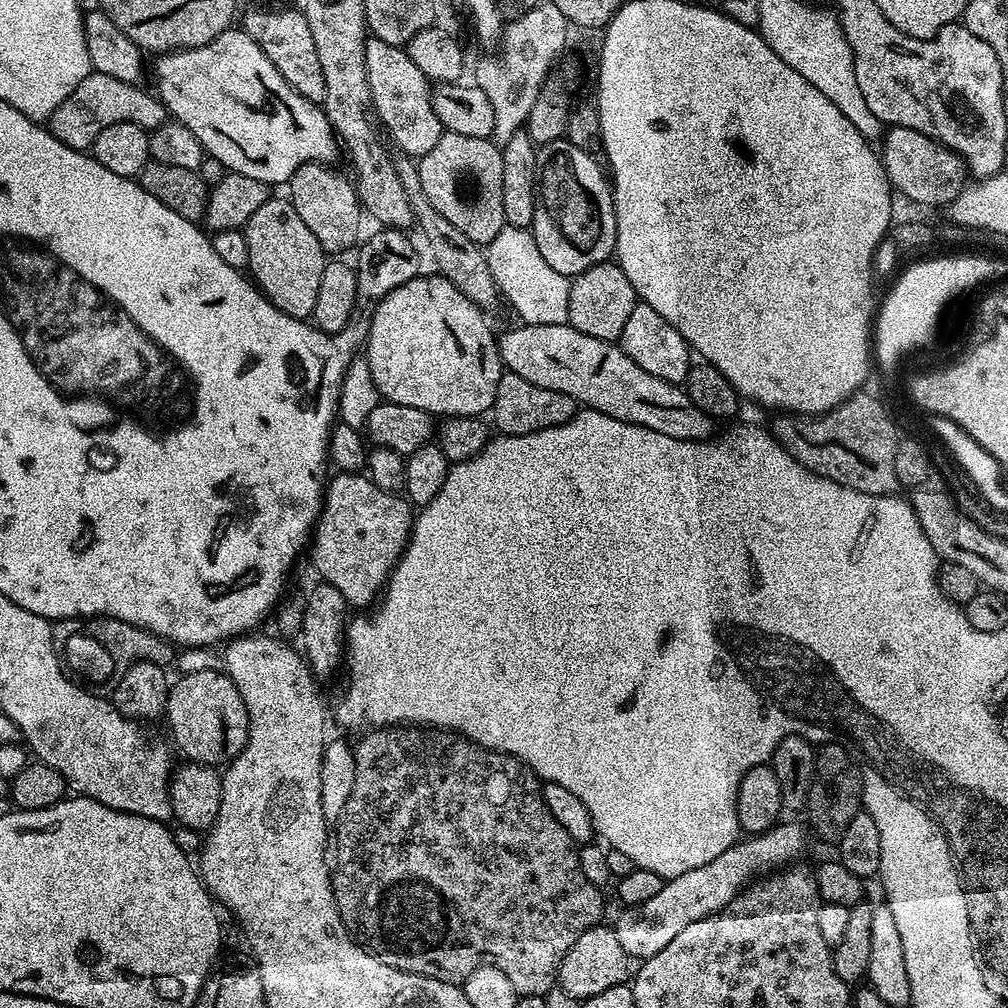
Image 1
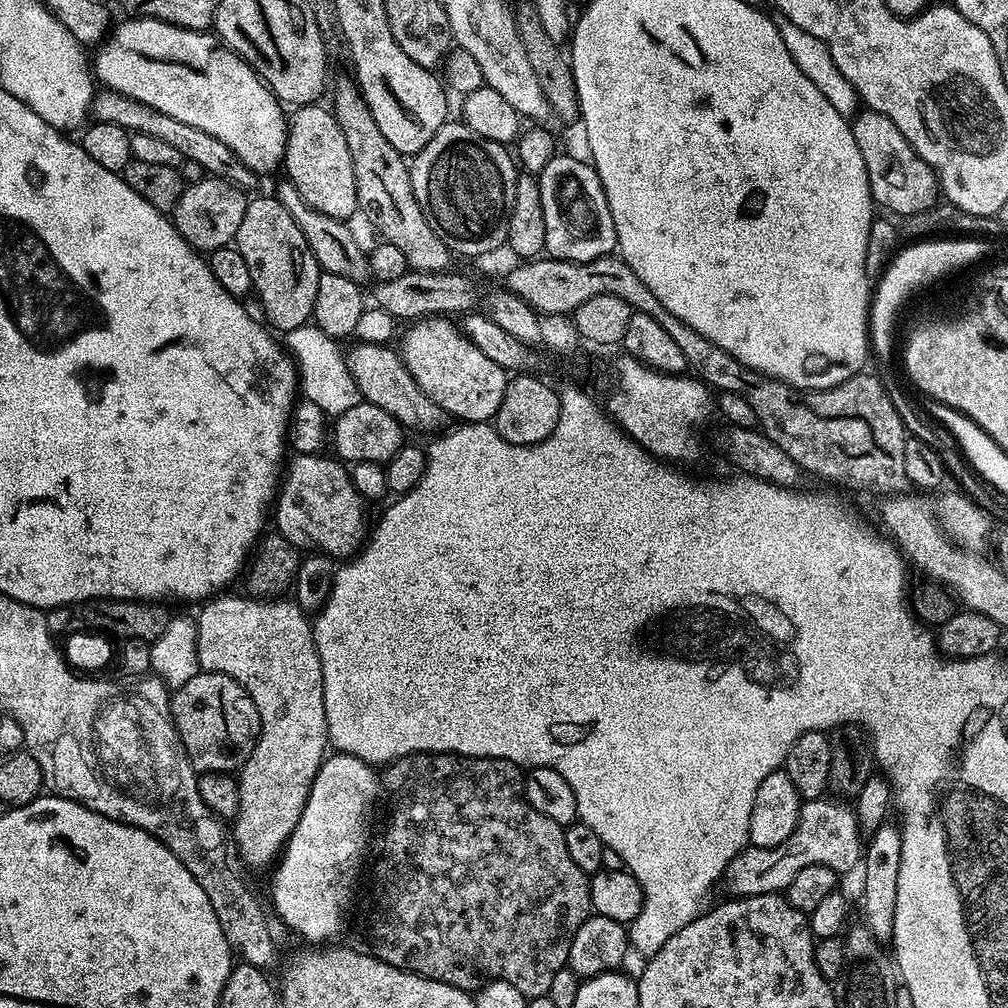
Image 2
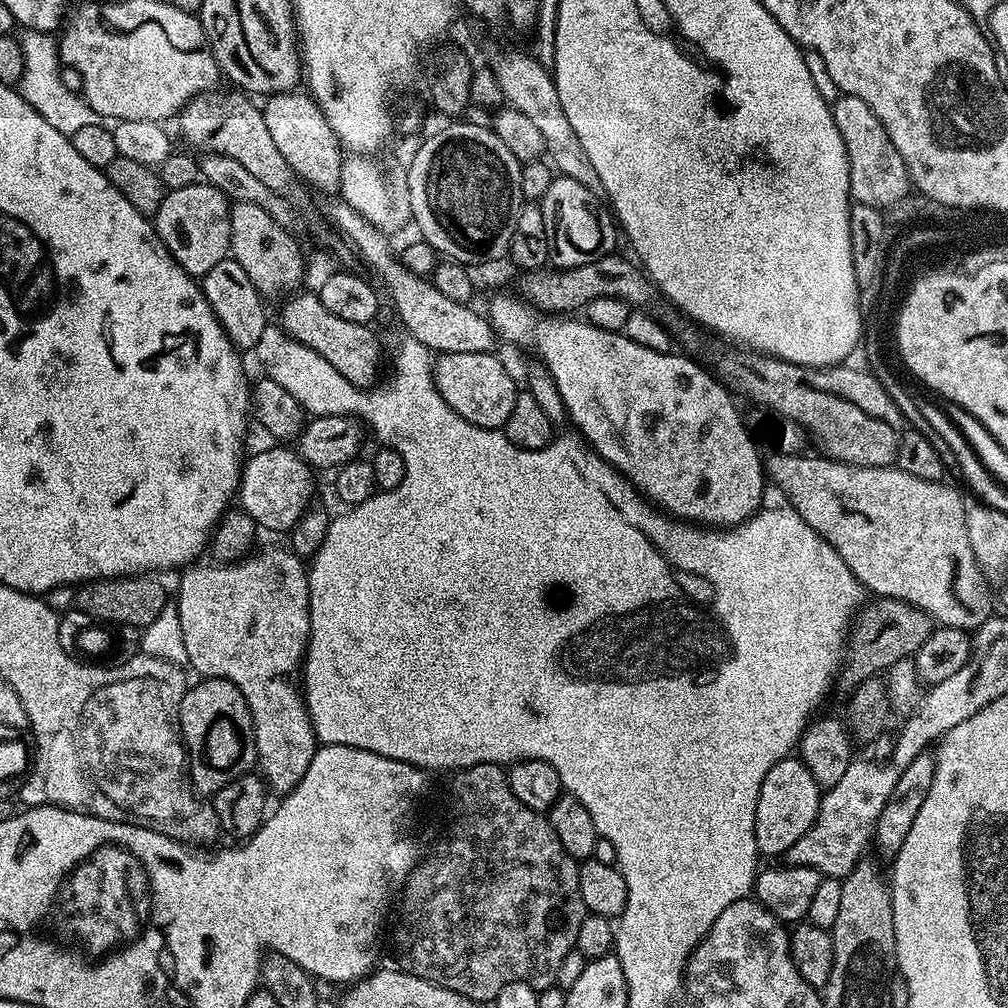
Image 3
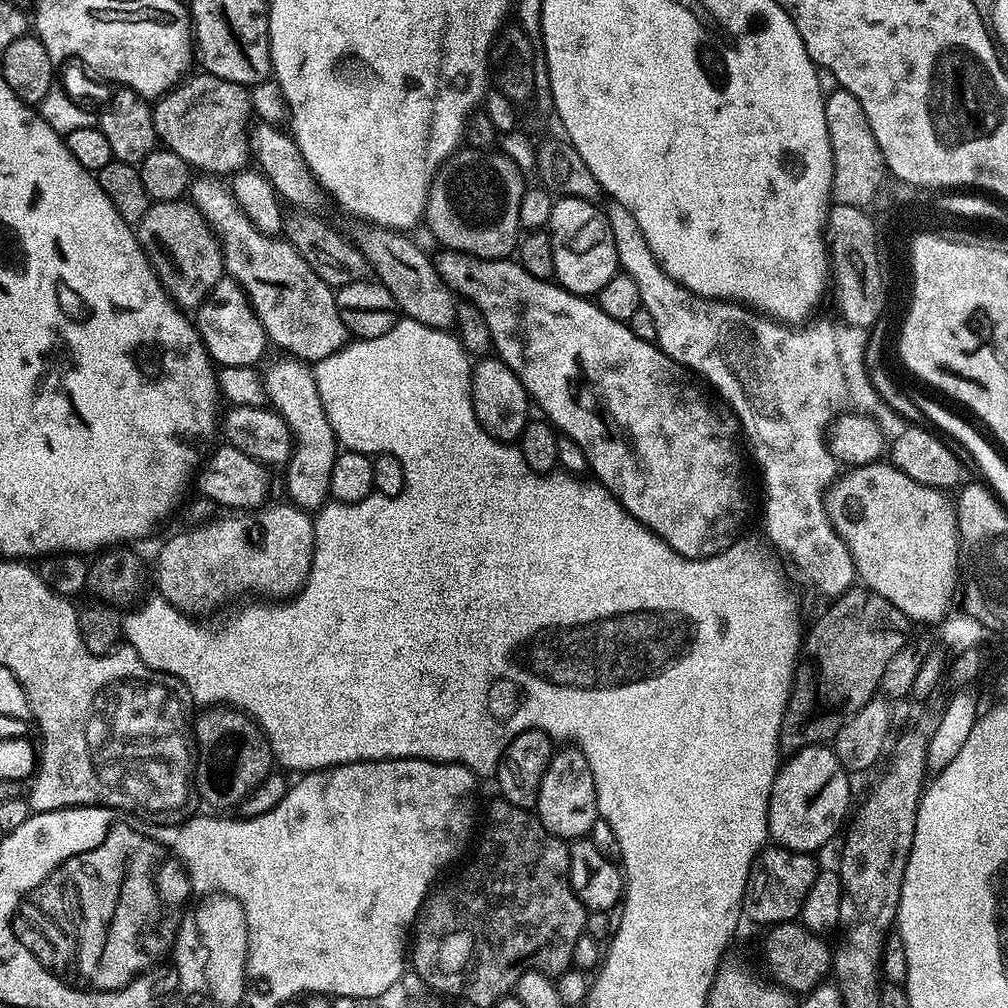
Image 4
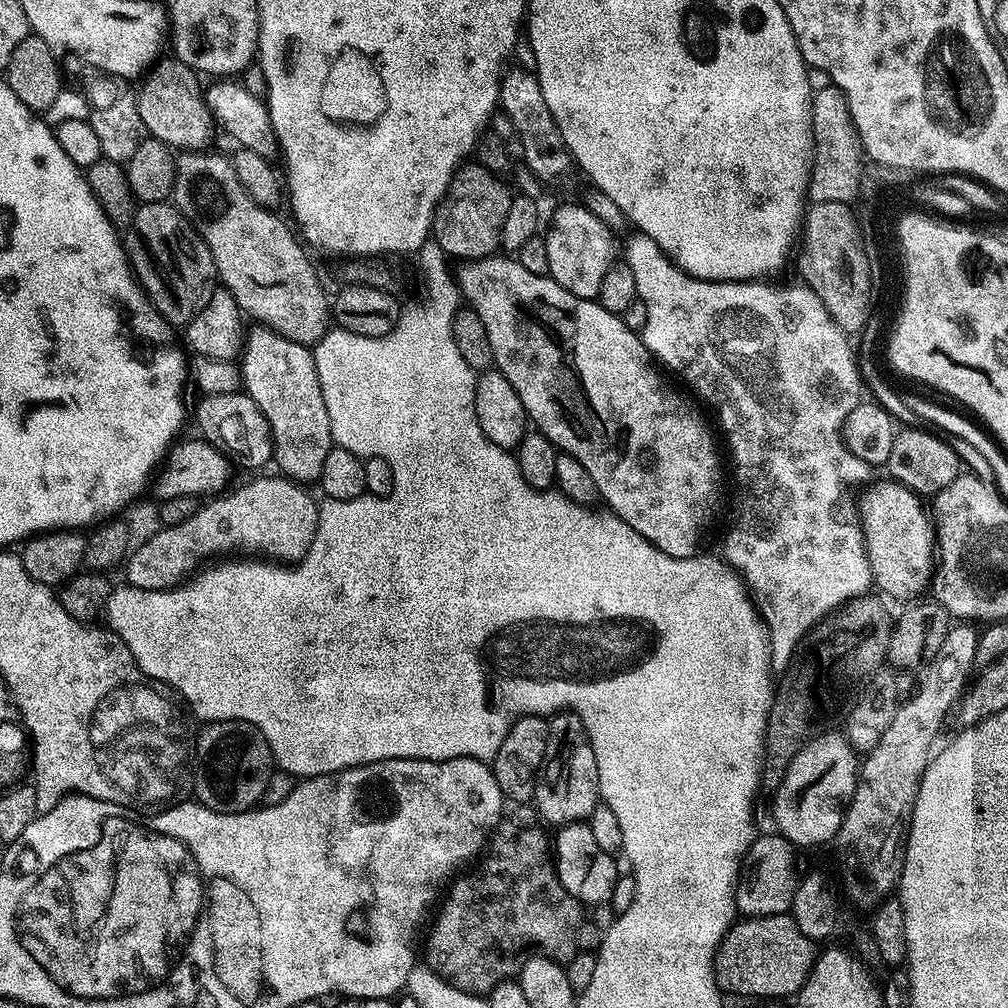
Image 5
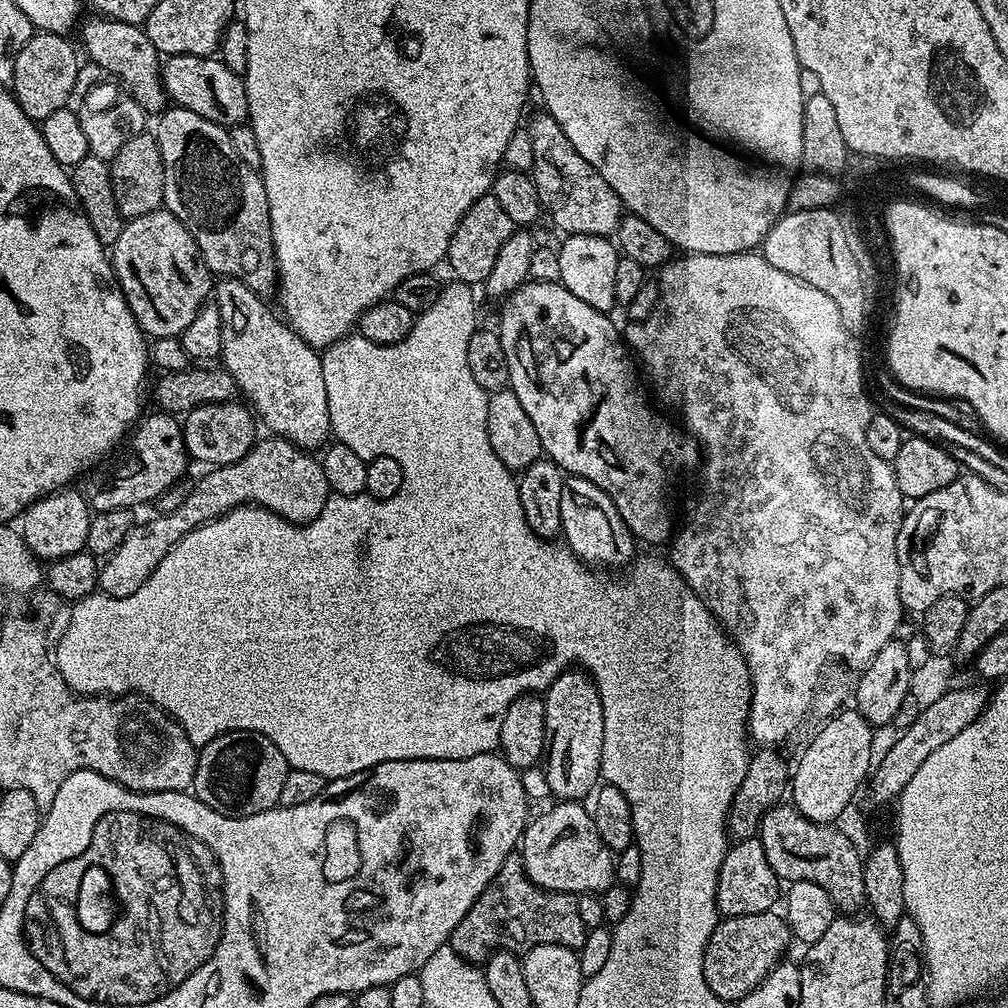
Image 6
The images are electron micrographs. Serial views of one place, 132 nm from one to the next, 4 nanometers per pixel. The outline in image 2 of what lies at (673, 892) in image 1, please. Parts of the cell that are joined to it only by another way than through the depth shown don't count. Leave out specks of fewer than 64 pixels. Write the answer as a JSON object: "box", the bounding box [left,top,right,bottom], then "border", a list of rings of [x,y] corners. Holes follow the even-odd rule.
{"box":[723,799,862,898],"border":[[[828,799],[806,800],[801,803],[800,820],[786,842],[773,848],[745,847],[724,871],[723,887],[728,887],[732,891],[729,893],[736,898],[780,894],[788,889],[794,874],[798,874],[798,870],[803,870],[806,866],[830,866],[830,870],[838,874],[850,871],[855,864],[857,867],[862,860],[862,833],[856,813],[849,805],[848,808],[844,805],[847,803]]]}

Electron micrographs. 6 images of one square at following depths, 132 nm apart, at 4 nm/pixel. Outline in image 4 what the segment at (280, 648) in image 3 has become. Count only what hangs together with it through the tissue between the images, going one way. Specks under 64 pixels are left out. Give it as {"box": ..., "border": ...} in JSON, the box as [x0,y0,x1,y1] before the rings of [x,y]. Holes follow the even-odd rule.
{"box":[154,503,316,618],"border":[[[291,503],[276,504],[273,508],[269,506],[261,507],[259,510],[253,511],[251,514],[228,514],[225,520],[222,518],[213,519],[209,523],[199,526],[189,527],[189,532],[180,532],[177,536],[172,536],[160,548],[160,553],[156,556],[156,576],[154,572],[154,584],[160,587],[159,595],[165,600],[169,600],[178,611],[184,613],[189,618],[200,618],[196,616],[204,616],[207,612],[215,610],[219,604],[224,604],[227,600],[232,600],[235,596],[244,596],[247,592],[257,592],[260,596],[272,596],[273,601],[280,602],[285,598],[291,598],[304,587],[304,583],[308,580],[308,575],[312,569],[312,555],[314,554],[314,546],[316,545],[316,529],[314,520],[304,509],[293,506]]]}

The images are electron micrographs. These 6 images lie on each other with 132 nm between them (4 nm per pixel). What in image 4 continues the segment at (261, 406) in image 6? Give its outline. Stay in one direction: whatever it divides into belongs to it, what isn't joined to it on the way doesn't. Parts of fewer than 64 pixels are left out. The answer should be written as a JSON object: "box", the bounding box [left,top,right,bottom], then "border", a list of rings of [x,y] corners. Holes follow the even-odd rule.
{"box":[263,358,338,514],"border":[[[295,358],[283,359],[269,372],[265,371],[263,377],[268,391],[268,404],[280,413],[292,431],[292,456],[288,459],[288,473],[284,476],[285,482],[288,483],[287,499],[295,507],[315,514],[330,500],[330,470],[334,470],[338,441],[326,418],[322,398],[318,394],[315,371],[305,361]]]}

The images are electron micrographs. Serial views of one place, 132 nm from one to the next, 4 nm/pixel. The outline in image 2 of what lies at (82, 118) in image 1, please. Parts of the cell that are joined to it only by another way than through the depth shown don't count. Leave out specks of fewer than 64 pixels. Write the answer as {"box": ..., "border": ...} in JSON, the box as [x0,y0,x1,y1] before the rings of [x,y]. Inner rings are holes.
{"box":[91,90,258,190],"border":[[[100,90],[92,97],[91,115],[99,122],[110,122],[114,126],[122,126],[130,134],[141,132],[142,134],[154,134],[154,138],[174,146],[181,158],[190,162],[198,162],[202,170],[212,178],[230,182],[238,189],[249,190],[258,180],[257,173],[248,169],[244,163],[226,146],[226,142],[218,142],[214,134],[206,134],[206,130],[198,130],[198,126],[189,126],[186,122],[178,122],[178,118],[170,118],[170,114],[162,114],[138,102],[134,98],[126,98],[117,92]]]}

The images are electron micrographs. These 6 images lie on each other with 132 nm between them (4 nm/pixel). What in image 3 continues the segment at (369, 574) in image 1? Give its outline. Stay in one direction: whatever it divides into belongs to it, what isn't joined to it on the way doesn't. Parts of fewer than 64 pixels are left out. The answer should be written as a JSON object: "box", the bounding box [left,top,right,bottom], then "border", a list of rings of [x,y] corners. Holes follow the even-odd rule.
{"box":[238,446,313,532],"border":[[[272,446],[249,455],[243,461],[240,470],[238,504],[261,529],[269,528],[272,532],[284,532],[295,528],[312,498],[313,469],[302,459],[299,451],[288,446]]]}

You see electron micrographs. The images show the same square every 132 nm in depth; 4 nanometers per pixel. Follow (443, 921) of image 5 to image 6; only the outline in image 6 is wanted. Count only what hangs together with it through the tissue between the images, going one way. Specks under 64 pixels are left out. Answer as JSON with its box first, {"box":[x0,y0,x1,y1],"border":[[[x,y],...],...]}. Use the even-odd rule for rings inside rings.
{"box":[450,854,589,966],"border":[[[513,854],[506,858],[506,862],[502,862],[496,877],[486,886],[486,890],[482,890],[482,894],[478,894],[474,906],[466,910],[466,918],[462,918],[462,922],[458,922],[452,932],[450,946],[469,964],[480,966],[494,952],[501,950],[523,954],[539,944],[557,944],[579,950],[589,931],[582,924],[577,897],[571,892],[547,892],[546,889],[538,887],[526,874],[523,855]]]}

